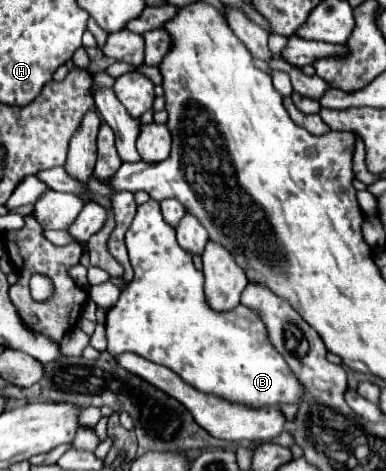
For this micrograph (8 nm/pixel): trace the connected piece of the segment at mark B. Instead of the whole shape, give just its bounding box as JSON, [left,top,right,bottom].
[106,200,304,408]

